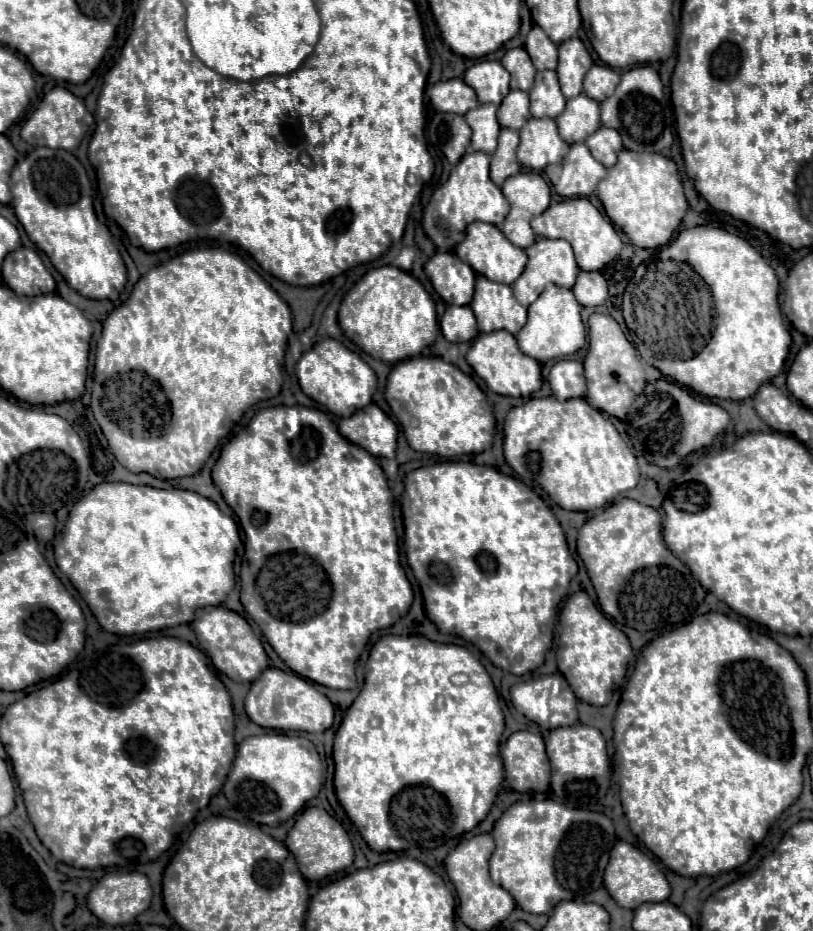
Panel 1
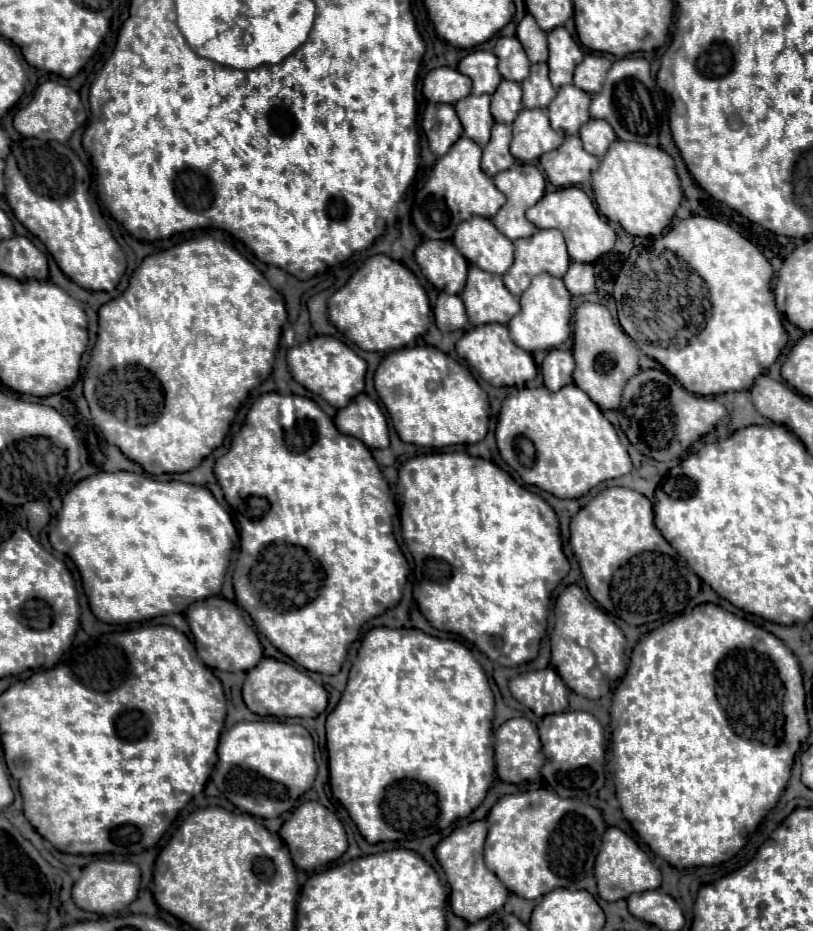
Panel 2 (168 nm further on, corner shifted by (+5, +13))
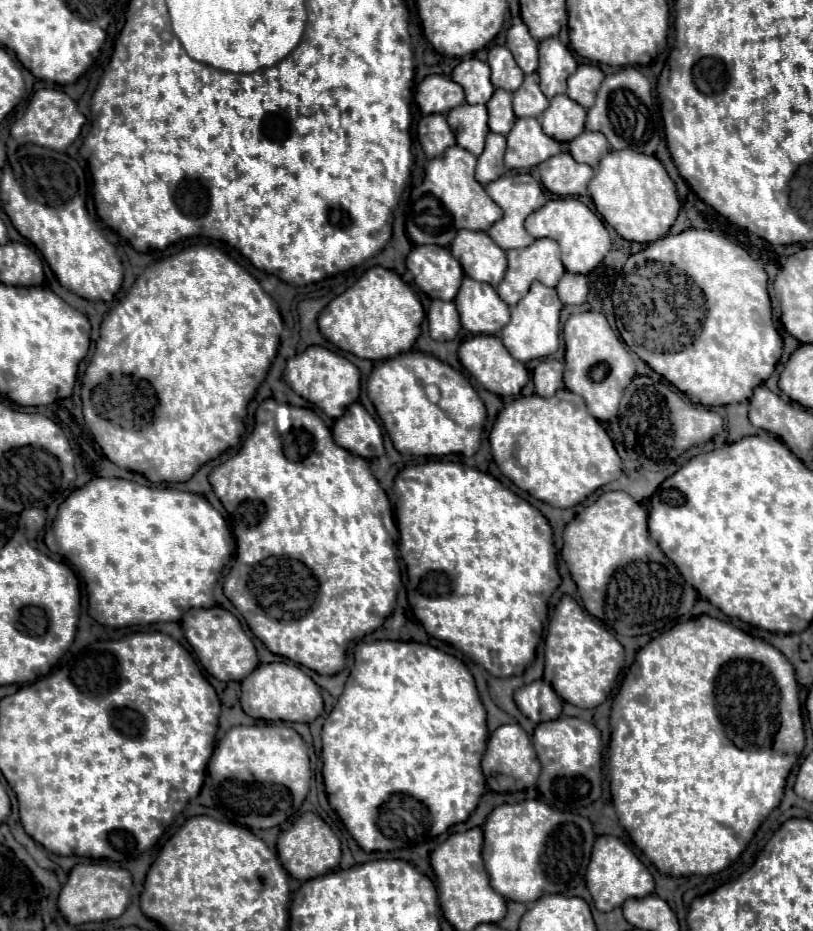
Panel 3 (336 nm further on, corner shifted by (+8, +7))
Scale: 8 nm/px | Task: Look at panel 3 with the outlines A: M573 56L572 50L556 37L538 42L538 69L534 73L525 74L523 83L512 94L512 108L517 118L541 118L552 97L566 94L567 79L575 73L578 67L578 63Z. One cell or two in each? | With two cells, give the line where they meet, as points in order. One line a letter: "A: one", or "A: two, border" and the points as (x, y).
A: two, border (535, 72), (538, 74), (540, 90), (548, 100)

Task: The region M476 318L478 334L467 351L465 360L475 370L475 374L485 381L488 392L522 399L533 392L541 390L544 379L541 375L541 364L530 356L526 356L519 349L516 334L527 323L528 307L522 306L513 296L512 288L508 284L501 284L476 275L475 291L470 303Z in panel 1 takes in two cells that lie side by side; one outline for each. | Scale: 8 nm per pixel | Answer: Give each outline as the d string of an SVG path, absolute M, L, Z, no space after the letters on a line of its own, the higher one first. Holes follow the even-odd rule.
M476 275L470 307L480 333L507 330L516 335L527 323L528 307L519 304L512 288L485 276Z
M507 330L480 333L470 345L465 360L475 370L475 374L485 381L488 392L521 400L523 397L530 398L533 392L541 390L544 383L541 375L542 366L537 360L521 352L516 335L510 334Z

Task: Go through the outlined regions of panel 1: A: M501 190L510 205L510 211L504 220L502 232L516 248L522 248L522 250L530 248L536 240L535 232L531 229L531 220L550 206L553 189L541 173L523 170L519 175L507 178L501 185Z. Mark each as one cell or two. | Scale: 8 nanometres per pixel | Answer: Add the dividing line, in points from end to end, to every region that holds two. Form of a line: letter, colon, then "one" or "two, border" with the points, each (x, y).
A: one

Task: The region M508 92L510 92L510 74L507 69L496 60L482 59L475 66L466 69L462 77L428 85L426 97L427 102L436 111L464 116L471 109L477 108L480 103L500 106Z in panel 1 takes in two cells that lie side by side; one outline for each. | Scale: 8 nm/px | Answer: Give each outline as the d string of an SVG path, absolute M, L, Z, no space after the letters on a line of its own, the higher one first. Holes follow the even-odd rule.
M482 59L464 71L462 80L475 90L479 103L501 105L510 92L510 74L496 60Z
M462 77L440 81L426 88L427 102L439 112L464 116L479 106L475 90L470 88Z

